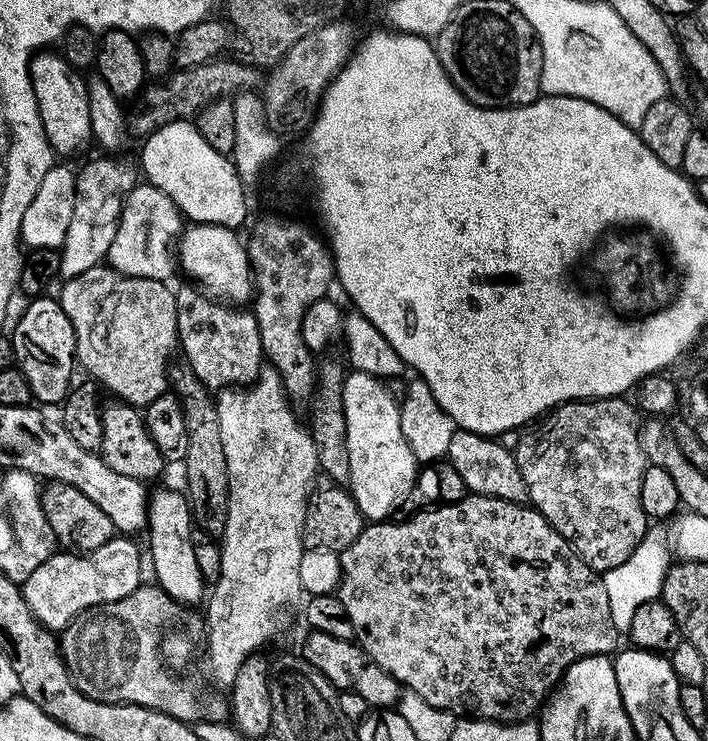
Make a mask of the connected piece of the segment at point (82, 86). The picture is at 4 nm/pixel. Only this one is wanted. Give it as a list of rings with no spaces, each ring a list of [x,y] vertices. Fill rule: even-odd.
[[[41,50],[28,63],[30,82],[34,86],[34,98],[38,102],[38,118],[42,118],[42,130],[53,153],[60,158],[72,156],[93,139],[90,126],[90,98],[88,80],[56,50]]]

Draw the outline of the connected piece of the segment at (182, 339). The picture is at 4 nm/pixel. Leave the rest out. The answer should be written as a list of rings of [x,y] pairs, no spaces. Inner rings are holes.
[[[184,282],[176,294],[176,338],[183,359],[193,368],[194,374],[208,389],[223,390],[247,386],[260,379],[266,364],[258,322],[248,310],[237,310],[219,300],[204,295],[195,283]],[[248,311],[248,312],[244,312]]]

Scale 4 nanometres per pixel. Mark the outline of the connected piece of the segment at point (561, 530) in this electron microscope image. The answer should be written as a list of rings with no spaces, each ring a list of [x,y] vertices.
[[[601,396],[590,400],[570,400],[557,404],[555,408],[539,417],[531,426],[525,427],[519,433],[519,435],[521,434],[520,441],[514,444],[518,470],[522,470],[522,478],[526,481],[531,507],[542,513],[550,522],[550,526],[554,530],[558,530],[558,534],[562,534],[562,538],[568,540],[572,549],[583,558],[584,562],[601,574],[608,572],[614,566],[622,566],[622,562],[626,562],[626,558],[630,558],[630,554],[634,554],[634,550],[640,545],[640,539],[648,533],[650,527],[648,515],[642,510],[642,474],[648,468],[649,463],[640,441],[641,423],[642,416],[637,405],[628,398]]]

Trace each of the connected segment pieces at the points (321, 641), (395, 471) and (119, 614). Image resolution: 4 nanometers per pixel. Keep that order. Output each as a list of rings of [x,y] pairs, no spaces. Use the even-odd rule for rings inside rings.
[[[309,631],[307,635],[308,641],[302,649],[303,658],[323,674],[333,688],[362,694],[372,710],[392,710],[399,705],[402,685],[389,672],[372,663],[359,644],[321,632]]]
[[[349,371],[344,377],[344,409],[346,410],[346,446],[350,446],[350,478],[347,487],[352,493],[358,510],[365,521],[384,522],[399,508],[402,501],[412,493],[418,479],[418,462],[406,446],[406,438],[402,434],[400,406],[397,397],[388,393],[388,388],[379,376],[371,376],[365,372]]]
[[[159,586],[139,587],[126,598],[118,602],[100,604],[97,608],[87,608],[78,614],[59,633],[60,653],[66,670],[74,686],[83,688],[92,700],[101,700],[104,704],[137,704],[143,708],[153,708],[159,712],[168,712],[174,718],[188,722],[196,716],[197,721],[227,721],[230,716],[230,704],[227,699],[212,696],[209,700],[196,700],[196,696],[173,674],[160,654],[160,638],[166,631],[168,616],[178,609],[177,601],[168,597]]]

